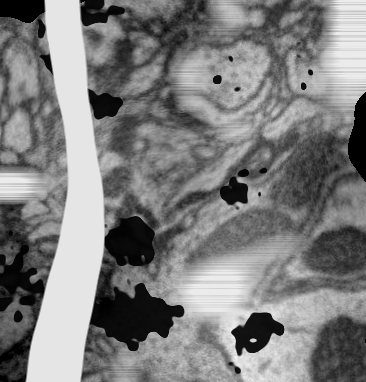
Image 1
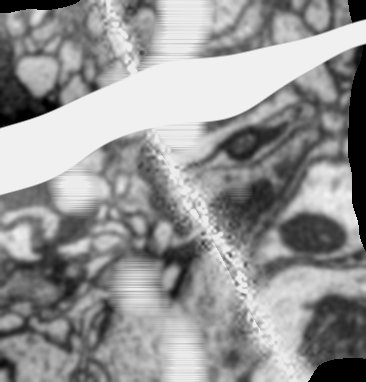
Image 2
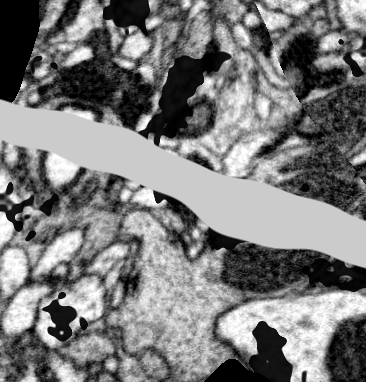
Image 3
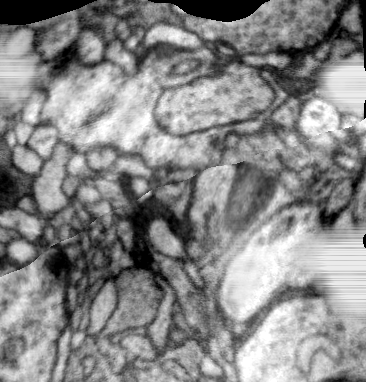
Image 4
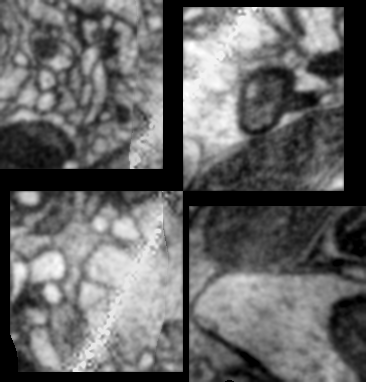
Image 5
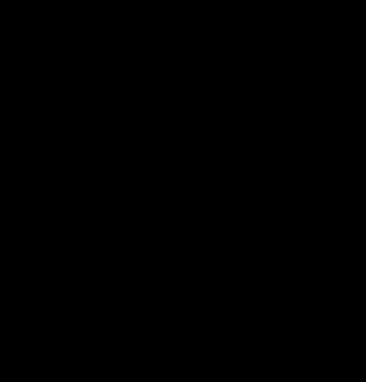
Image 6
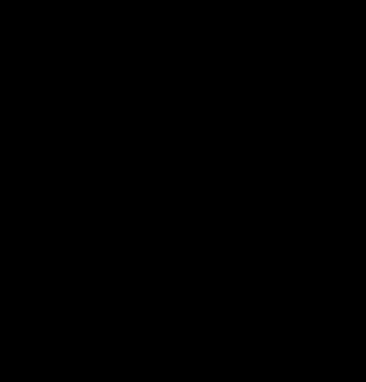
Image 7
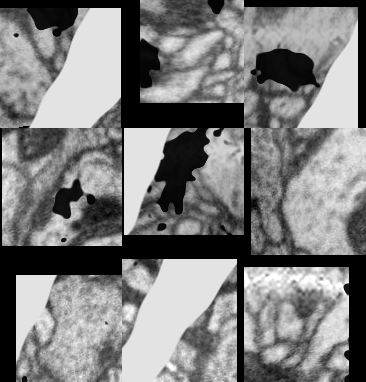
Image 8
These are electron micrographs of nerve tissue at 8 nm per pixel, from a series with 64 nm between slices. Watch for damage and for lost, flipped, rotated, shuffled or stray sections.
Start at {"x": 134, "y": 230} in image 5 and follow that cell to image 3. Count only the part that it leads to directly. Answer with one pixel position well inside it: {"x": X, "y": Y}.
{"x": 147, "y": 198}

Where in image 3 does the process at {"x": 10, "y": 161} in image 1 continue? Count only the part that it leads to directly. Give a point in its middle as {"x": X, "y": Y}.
{"x": 126, "y": 65}

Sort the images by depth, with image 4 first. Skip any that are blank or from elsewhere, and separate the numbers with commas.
4, 8, 2, 1, 3, 5

